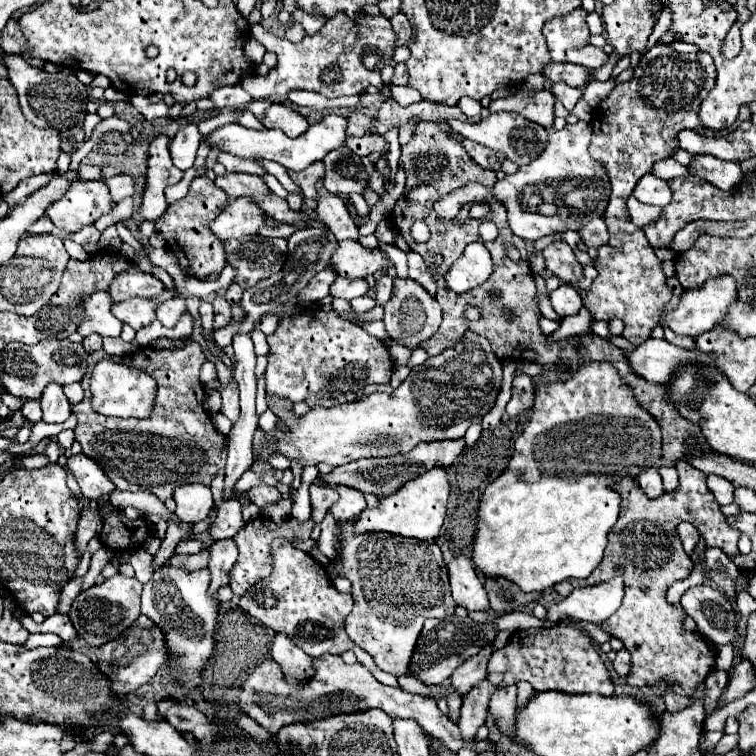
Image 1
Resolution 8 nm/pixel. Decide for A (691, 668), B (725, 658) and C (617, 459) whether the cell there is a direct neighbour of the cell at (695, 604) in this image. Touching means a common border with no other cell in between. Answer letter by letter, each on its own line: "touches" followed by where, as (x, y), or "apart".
A: touches (707, 639)
B: touches (724, 643)
C: apart

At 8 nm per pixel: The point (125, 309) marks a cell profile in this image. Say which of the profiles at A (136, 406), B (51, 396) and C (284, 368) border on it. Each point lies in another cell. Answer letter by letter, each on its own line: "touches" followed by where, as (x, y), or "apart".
A: apart
B: apart
C: apart

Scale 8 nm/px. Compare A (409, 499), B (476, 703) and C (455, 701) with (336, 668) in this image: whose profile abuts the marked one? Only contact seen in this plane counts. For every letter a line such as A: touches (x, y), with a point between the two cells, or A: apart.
A: apart
B: touches (460, 735)
C: touches (450, 720)

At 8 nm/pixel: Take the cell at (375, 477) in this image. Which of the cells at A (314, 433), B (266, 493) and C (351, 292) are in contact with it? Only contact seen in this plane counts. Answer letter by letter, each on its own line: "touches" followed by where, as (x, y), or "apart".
A: touches (399, 451)
B: apart
C: apart

